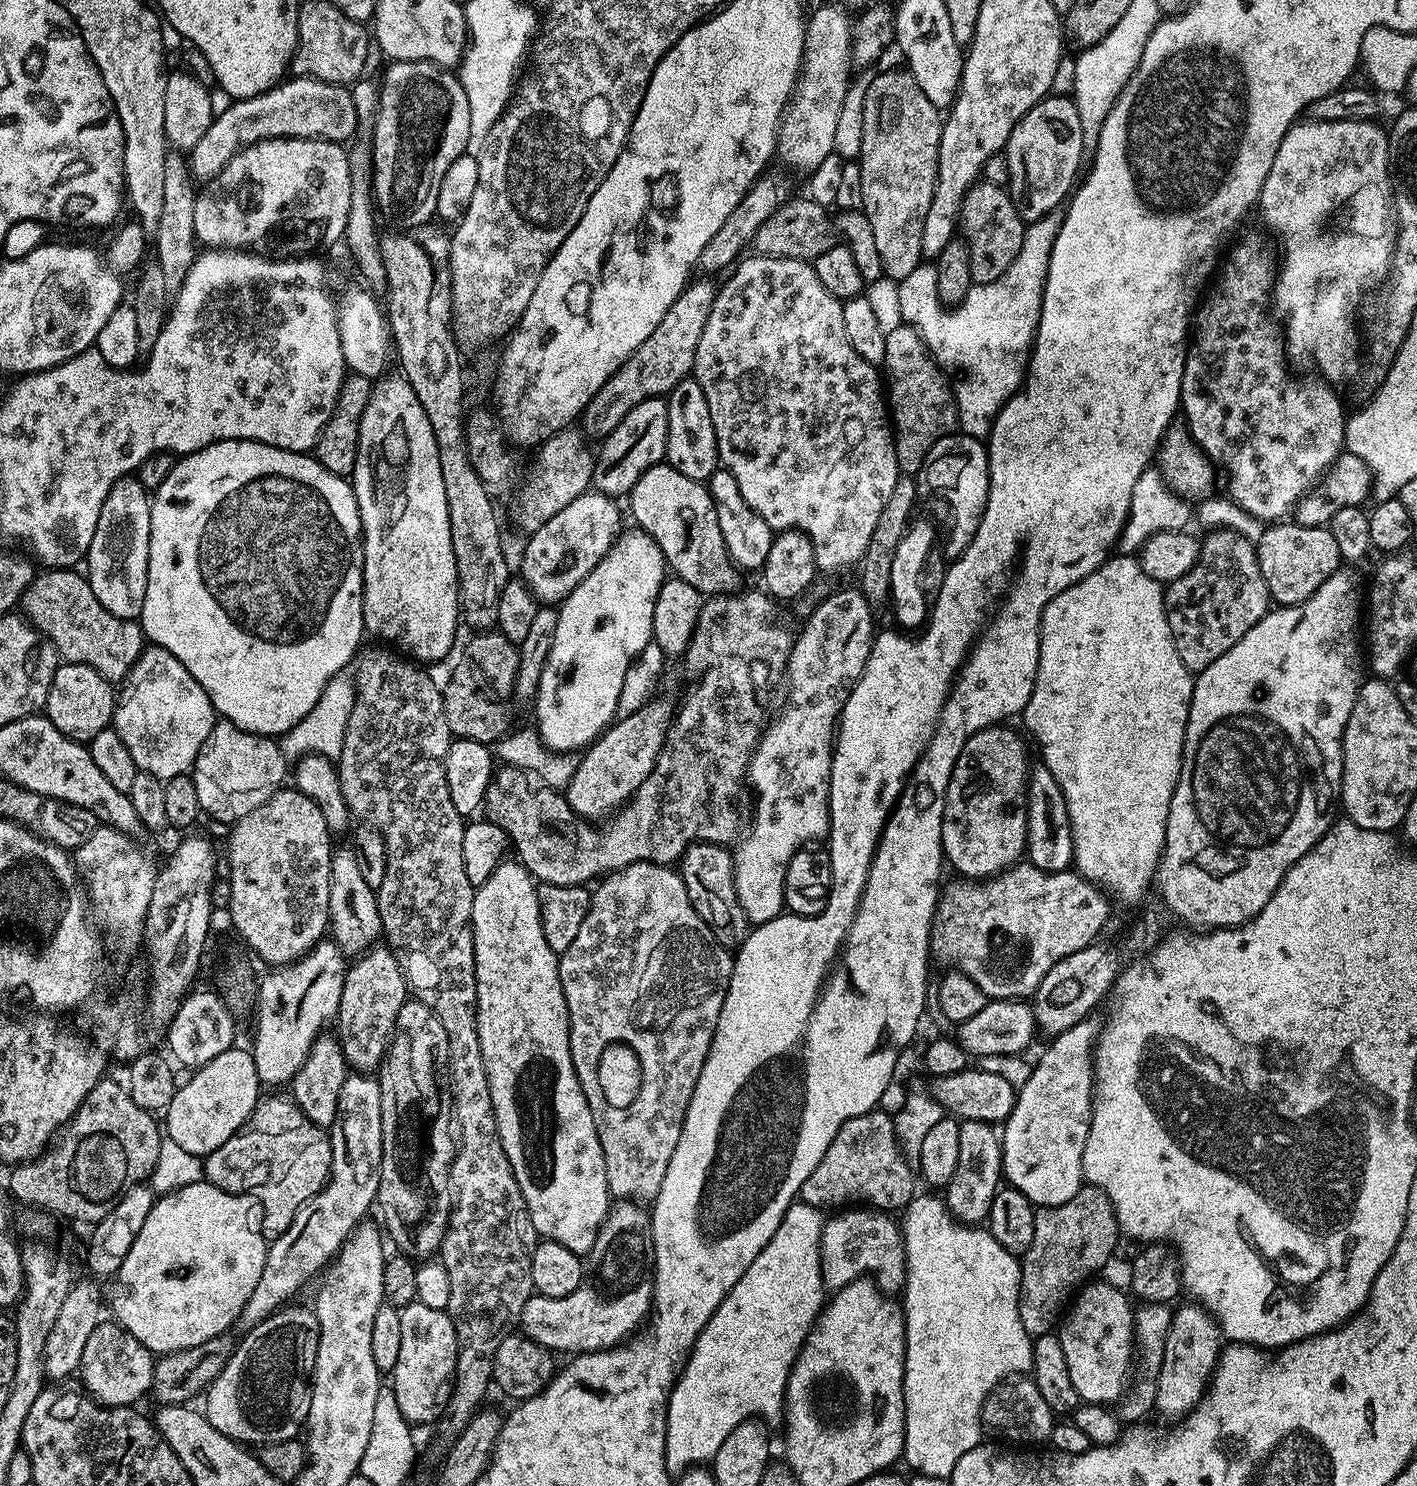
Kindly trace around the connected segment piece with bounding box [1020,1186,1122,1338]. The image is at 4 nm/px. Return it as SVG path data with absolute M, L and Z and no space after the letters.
M1081 1187L1080 1193L1070 1202L1057 1208L1045 1208L1037 1215L1034 1242L1030 1250L1024 1253L1020 1266L1020 1317L1029 1336L1046 1336L1057 1327L1062 1313L1069 1307L1078 1289L1091 1281L1095 1277L1092 1275L1111 1258L1116 1239L1121 1239L1121 1236L1116 1211L1112 1209L1108 1195L1100 1188Z

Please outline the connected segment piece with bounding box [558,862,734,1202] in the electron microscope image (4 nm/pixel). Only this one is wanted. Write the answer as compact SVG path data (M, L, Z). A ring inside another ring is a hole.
M638 862L618 872L607 873L596 886L596 892L594 888L591 893L592 904L574 942L570 942L567 950L558 956L560 981L572 1022L570 1040L576 1040L576 1032L582 1032L588 1010L614 1010L620 1008L620 1004L624 1012L632 1012L632 1008L652 1008L652 1012L656 1010L656 1030L660 1020L662 1034L670 1036L670 1040L682 1048L678 1050L680 1078L672 1080L680 1082L684 1076L688 1078L688 1084L674 1084L670 1088L674 1104L596 1104L592 1108L606 1158L609 1193L616 1198L652 1202L660 1192L662 1178L666 1178L666 1166L670 1166L670 1158L682 1134L684 1115L688 1109L688 1104L682 1102L686 1102L686 1096L694 1094L696 1079L698 1074L702 1074L702 1066L714 1038L718 1014L730 986L734 956L729 949L721 946L718 938L714 938L712 927L700 917L698 910L694 910L679 871L663 864Z

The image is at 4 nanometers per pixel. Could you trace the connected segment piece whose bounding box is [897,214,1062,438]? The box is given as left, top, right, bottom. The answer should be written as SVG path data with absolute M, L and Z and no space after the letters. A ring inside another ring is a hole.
M1056 214L1031 221L1024 229L1024 241L1014 262L1010 262L1010 266L994 282L973 284L963 303L955 305L954 310L946 310L937 298L927 263L922 262L910 270L910 274L906 274L906 278L898 283L898 303L903 323L916 328L936 363L954 381L958 428L965 436L987 437L1004 403L1015 396L1025 383L1030 353L1040 326L1040 311L1044 306L1044 287L1048 282L1052 248L1060 233L1061 221L1061 217Z

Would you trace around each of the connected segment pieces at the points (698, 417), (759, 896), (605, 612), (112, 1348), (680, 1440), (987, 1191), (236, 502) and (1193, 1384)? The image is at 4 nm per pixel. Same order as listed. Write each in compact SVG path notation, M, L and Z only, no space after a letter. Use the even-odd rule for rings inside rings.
M695 378L678 382L672 391L667 393L668 402L668 441L666 442L666 462L674 466L686 478L701 482L712 479L713 472L720 464L720 451L716 445L714 422L710 418L710 406L706 394Z
M844 588L841 592L826 597L813 610L800 637L795 637L786 673L788 705L777 714L773 724L771 721L765 727L752 760L748 763L746 780L756 787L756 817L752 820L752 833L735 845L732 872L736 876L736 901L742 906L748 923L752 926L770 922L785 911L784 883L790 858L794 858L794 854L805 846L811 845L808 844L811 840L820 840L823 836L825 839L830 832L828 783L832 777L832 753L840 711L846 706L852 687L864 673L874 639L874 609L863 592L852 588Z
M632 526L629 532L628 529L621 531L602 562L598 562L598 566L590 570L588 577L559 605L557 634L554 635L534 701L535 727L540 739L552 751L575 753L576 748L587 749L613 723L626 670L652 640L654 604L665 579L662 550L650 534Z
M99 1321L78 1354L80 1374L87 1393L104 1407L131 1407L135 1405L156 1378L155 1355L114 1321Z
M793 1202L786 1210L786 1214L782 1218L774 1238L762 1250L762 1254L758 1254L758 1258L754 1258L754 1262L748 1267L746 1274L742 1274L740 1281L728 1291L726 1298L718 1306L718 1310L710 1318L710 1322L706 1322L704 1330L700 1334L700 1339L692 1347L692 1355L685 1365L684 1371L680 1374L676 1387L672 1390L672 1397L668 1400L668 1437L666 1438L664 1457L668 1459L669 1469L684 1470L693 1462L711 1461L719 1447L726 1441L727 1436L743 1420L763 1418L765 1421L772 1422L772 1420L779 1421L781 1419L784 1392L788 1389L788 1375L792 1372L792 1367L798 1358L800 1347L804 1345L808 1331L816 1323L816 1318L820 1315L826 1303L826 1295L824 1296L824 1292L826 1293L824 1270L820 1265L820 1243L822 1242L825 1223L826 1216L821 1209L812 1208L803 1202Z
M963 1121L958 1136L958 1166L954 1178L946 1185L949 1212L969 1226L980 1226L988 1219L996 1191L1002 1187L1002 1136L986 1121ZM996 1130L996 1132L995 1132Z
M223 440L217 444L206 446L197 452L181 455L176 461L174 470L170 470L170 474L166 474L162 486L158 486L154 490L149 512L148 590L145 596L145 604L138 619L138 623L143 629L143 635L153 645L165 648L171 652L174 658L180 660L182 665L186 666L186 670L202 684L202 688L206 690L206 694L212 699L214 708L223 719L229 720L231 724L237 724L242 730L253 732L259 736L270 736L273 738L283 736L285 732L289 732L294 726L298 726L298 722L302 722L302 718L306 718L306 714L310 714L310 710L314 710L314 702L318 702L318 698L322 694L322 690L330 682L330 678L334 678L334 674L338 674L338 670L349 667L353 663L354 657L361 647L361 645L359 646L360 636L363 637L365 635L364 615L362 614L362 598L364 597L364 545L360 530L360 511L356 505L356 495L352 493L351 483L345 477L336 476L330 470L326 470L326 466L319 464L315 455L282 450L257 440Z
M1188 1302L1185 1308L1172 1313L1172 1326L1164 1347L1164 1364L1156 1380L1155 1407L1164 1412L1187 1414L1200 1402L1206 1391L1206 1381L1211 1377L1222 1351L1220 1325L1204 1311L1203 1307Z

